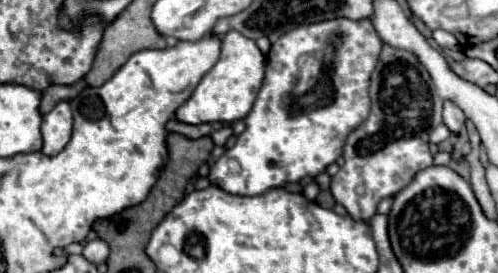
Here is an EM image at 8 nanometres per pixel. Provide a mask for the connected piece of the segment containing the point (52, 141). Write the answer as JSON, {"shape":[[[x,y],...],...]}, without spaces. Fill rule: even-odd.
{"shape":[[[59,101],[53,111],[43,115],[41,133],[43,133],[43,153],[57,155],[71,139],[73,111],[67,101]]]}

